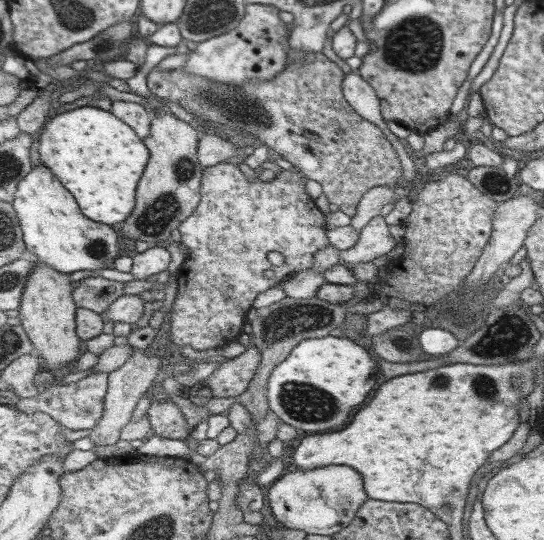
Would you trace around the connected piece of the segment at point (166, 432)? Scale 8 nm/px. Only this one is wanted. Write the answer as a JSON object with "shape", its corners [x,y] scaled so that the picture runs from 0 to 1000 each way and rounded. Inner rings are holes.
{"shape":[[[283,741],[268,759],[281,806],[301,813],[340,815],[346,806],[346,781],[338,767],[318,744],[292,746]]]}

